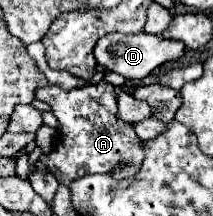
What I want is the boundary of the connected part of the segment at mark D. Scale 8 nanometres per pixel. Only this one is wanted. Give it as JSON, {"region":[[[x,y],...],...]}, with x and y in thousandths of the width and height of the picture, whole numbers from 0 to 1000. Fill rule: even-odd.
{"region":[[[531,148],[531,157],[465,176],[465,194],[446,213],[446,278],[484,315],[568,343],[596,370],[662,370],[690,343],[709,343],[737,306],[859,259],[859,231],[869,231],[869,213],[850,194],[775,185],[765,167],[718,167],[718,157],[690,157],[690,148],[653,148],[653,157]]]}

